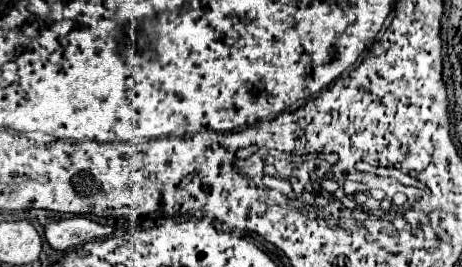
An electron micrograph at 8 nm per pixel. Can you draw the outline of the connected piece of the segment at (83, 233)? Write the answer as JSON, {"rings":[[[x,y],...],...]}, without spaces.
{"rings":[[[69,217],[69,219],[53,221],[45,227],[47,243],[57,251],[65,251],[69,247],[81,245],[91,239],[103,239],[103,237],[109,237],[111,233],[113,233],[113,227],[101,225],[87,217]]]}

